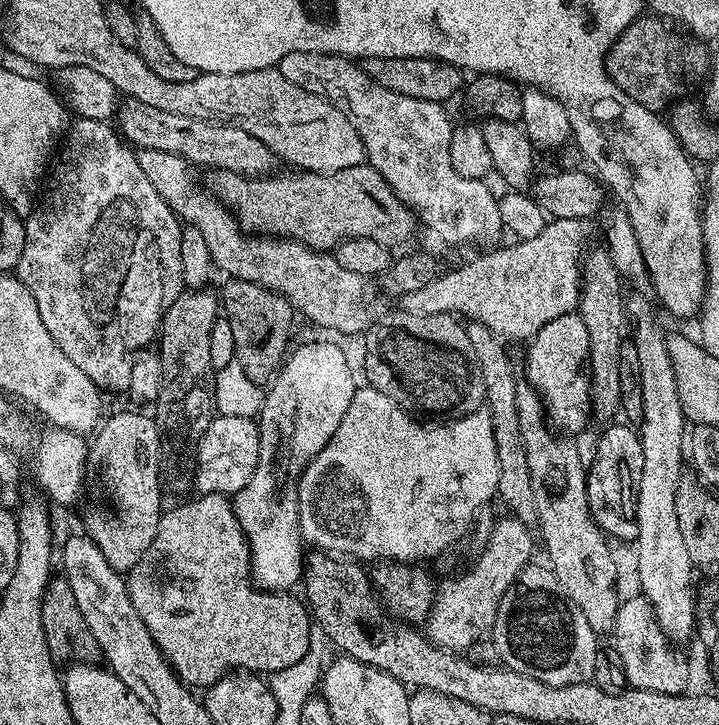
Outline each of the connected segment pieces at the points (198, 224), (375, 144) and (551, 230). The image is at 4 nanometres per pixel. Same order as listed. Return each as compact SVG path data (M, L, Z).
M139 149L136 152L138 166L142 166L142 174L150 178L154 190L158 190L160 197L172 207L173 212L185 225L202 230L206 237L206 247L210 249L210 258L217 269L225 272L225 277L233 280L254 282L258 286L266 286L266 290L280 292L292 303L293 309L300 312L312 324L320 328L329 328L332 332L341 332L341 337L359 336L367 332L371 324L375 324L381 316L385 315L385 297L380 295L377 285L369 277L354 274L344 269L335 258L327 252L316 252L299 244L296 240L286 240L274 236L257 236L246 234L239 222L232 217L232 212L221 200L216 199L207 187L195 176L193 165L183 160L178 154L166 154L166 150Z
M291 52L282 58L278 65L282 78L294 82L294 86L302 86L302 90L310 90L310 94L318 94L326 98L346 118L350 118L350 126L358 130L364 143L366 163L390 186L398 198L408 208L411 208L417 221L424 224L440 240L448 244L488 244L496 240L504 232L504 223L500 213L500 201L497 193L492 193L487 188L484 180L462 178L458 170L454 170L454 162L450 162L450 138L454 120L448 117L448 112L443 103L434 101L419 101L416 98L406 97L395 93L380 85L357 61L349 60L347 56L331 56L317 52Z
M549 219L538 238L516 240L509 248L493 247L488 250L493 252L476 256L461 268L441 271L434 282L426 282L422 290L414 290L407 296L407 311L468 316L469 321L477 320L490 326L493 334L505 342L531 341L546 322L577 311L584 239L591 234L592 226L587 220Z

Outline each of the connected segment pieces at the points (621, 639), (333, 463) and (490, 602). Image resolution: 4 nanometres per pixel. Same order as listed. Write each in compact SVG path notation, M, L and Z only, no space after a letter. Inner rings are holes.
M635 594L625 599L616 615L614 629L614 649L620 655L625 670L627 687L638 690L654 690L658 694L687 693L688 660L681 649L668 639L668 635L658 626L658 618L654 614L652 604L642 594Z
M371 386L357 387L356 392L352 396L350 402L350 410L346 410L346 415L342 417L342 422L338 422L338 430L334 430L334 438L330 438L330 442L326 442L326 446L322 446L322 450L318 450L318 454L307 466L304 467L304 473L300 475L298 482L298 514L300 515L300 530L303 539L307 541L311 547L316 550L323 550L329 554L339 554L344 558L351 558L357 562L395 562L397 564L415 564L417 562L428 562L428 552L433 552L434 555L439 557L445 553L445 545L453 545L453 537L459 538L463 541L467 537L468 527L472 524L472 519L476 516L476 511L479 508L487 506L491 500L496 496L496 487L498 486L498 450L494 450L494 426L492 419L487 410L479 412L471 412L469 416L458 416L449 419L447 422L424 422L428 424L419 424L419 419L413 418L405 409L401 408L399 404L395 404L390 398L386 398L386 394L379 392L377 388Z
M511 514L505 517L493 526L480 557L461 576L452 576L437 587L436 600L426 621L426 635L436 647L463 653L464 648L487 637L496 623L502 598L533 559L529 525Z

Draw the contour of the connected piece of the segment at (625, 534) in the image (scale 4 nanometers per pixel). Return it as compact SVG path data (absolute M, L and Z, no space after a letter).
M627 423L624 424L610 425L596 444L596 457L593 458L592 464L590 460L590 467L586 472L588 509L601 532L611 537L613 541L632 542L638 534L638 490L642 482L644 455L639 431Z

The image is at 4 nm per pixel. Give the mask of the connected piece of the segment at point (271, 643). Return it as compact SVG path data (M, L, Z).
M209 492L197 495L195 498L197 500L188 500L185 504L170 509L169 512L167 509L161 515L158 522L158 534L154 538L154 542L150 542L150 550L146 550L146 554L142 554L142 558L135 564L132 571L127 573L126 583L130 594L130 602L134 606L134 610L138 610L138 618L142 618L142 622L146 622L146 630L150 630L150 634L156 645L159 646L161 654L168 659L177 676L193 690L207 690L211 684L218 682L221 678L227 676L229 672L237 670L253 674L271 674L278 670L297 667L303 661L300 659L307 654L308 647L312 644L312 632L314 633L314 621L305 601L300 598L295 600L292 597L294 595L289 594L287 591L266 592L253 584L248 542L244 537L242 526L239 525L238 518L235 516L233 501L227 495Z

